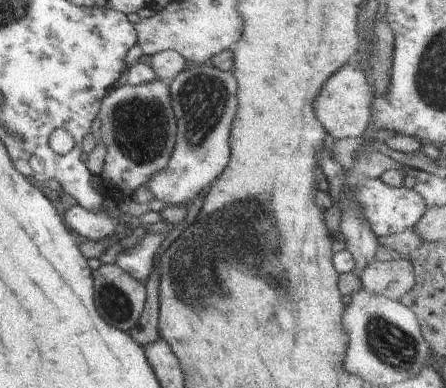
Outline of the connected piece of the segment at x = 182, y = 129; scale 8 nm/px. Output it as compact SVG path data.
M196 64L183 69L168 83L171 106L177 123L176 141L171 158L164 171L154 174L147 184L155 199L165 201L167 205L187 205L200 193L205 193L206 185L212 183L228 165L230 159L230 127L236 115L236 79L232 73L224 73L209 64Z

